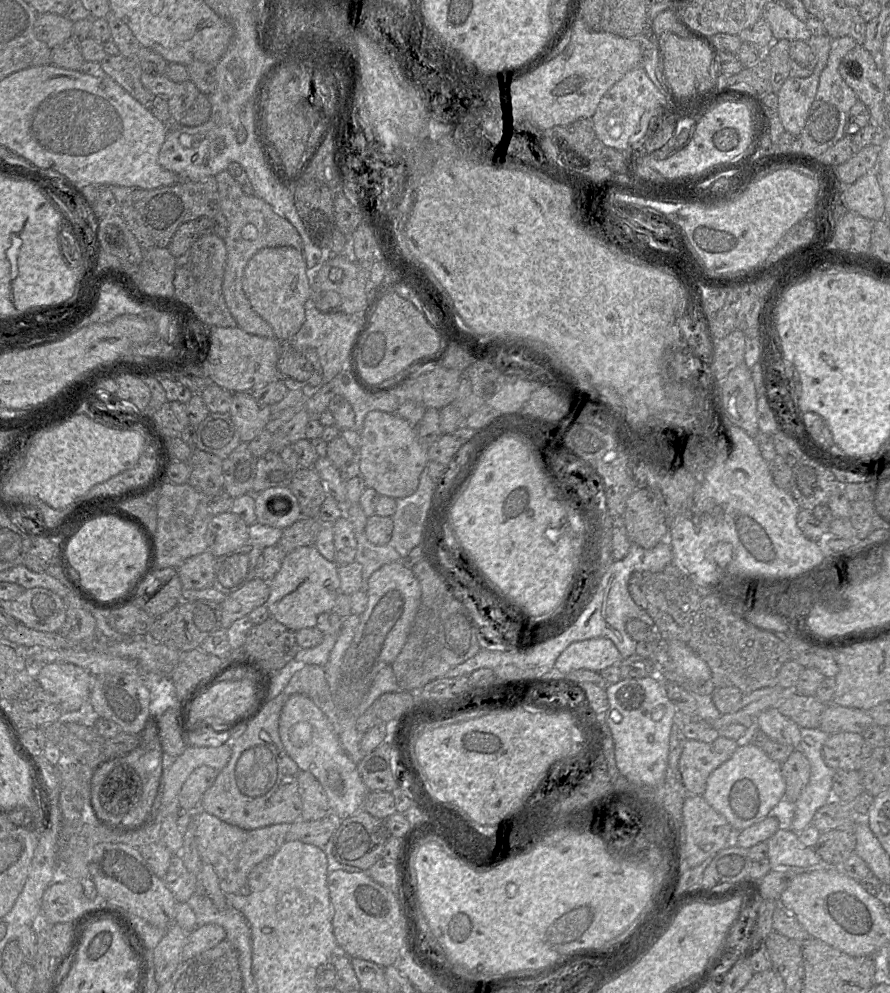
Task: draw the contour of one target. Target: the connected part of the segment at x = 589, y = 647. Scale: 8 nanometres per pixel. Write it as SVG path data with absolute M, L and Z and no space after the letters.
M591 638L571 643L557 658L554 672L569 673L587 669L594 672L619 665L622 656L608 638Z

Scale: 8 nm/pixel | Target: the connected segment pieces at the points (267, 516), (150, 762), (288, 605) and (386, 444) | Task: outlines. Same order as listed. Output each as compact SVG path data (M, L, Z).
M272 487L255 494L255 514L258 523L278 529L286 529L303 517L289 487Z
M150 717L148 728L138 745L125 756L104 760L91 779L92 804L97 815L110 822L136 825L151 819L151 809L158 793L166 756L158 740L158 725Z
M315 545L294 549L286 554L277 574L269 582L270 595L266 607L270 617L293 632L316 627L321 614L331 612L341 593L338 564L326 559Z
M372 410L366 414L359 434L357 459L366 487L393 499L414 494L427 461L427 448L419 443L416 427L395 413Z

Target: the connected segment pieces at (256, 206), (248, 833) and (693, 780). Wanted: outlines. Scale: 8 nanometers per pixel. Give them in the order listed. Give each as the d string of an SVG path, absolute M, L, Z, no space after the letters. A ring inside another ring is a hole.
M227 170L217 174L215 179L220 196L220 212L228 222L228 231L224 239L227 259L222 284L226 306L239 328L250 334L274 338L273 329L254 311L243 291L244 270L249 260L261 249L291 246L303 250L302 239L295 227L286 218L278 215L270 204L256 195L246 195Z
M201 809L192 812L196 817L196 846L203 863L210 864L223 893L235 895L243 891L252 869L264 859L274 855L286 842L290 823L274 824L253 830L245 830L228 824Z
M722 735L711 743L687 740L678 766L688 794L702 796L710 774L733 755L738 745Z

